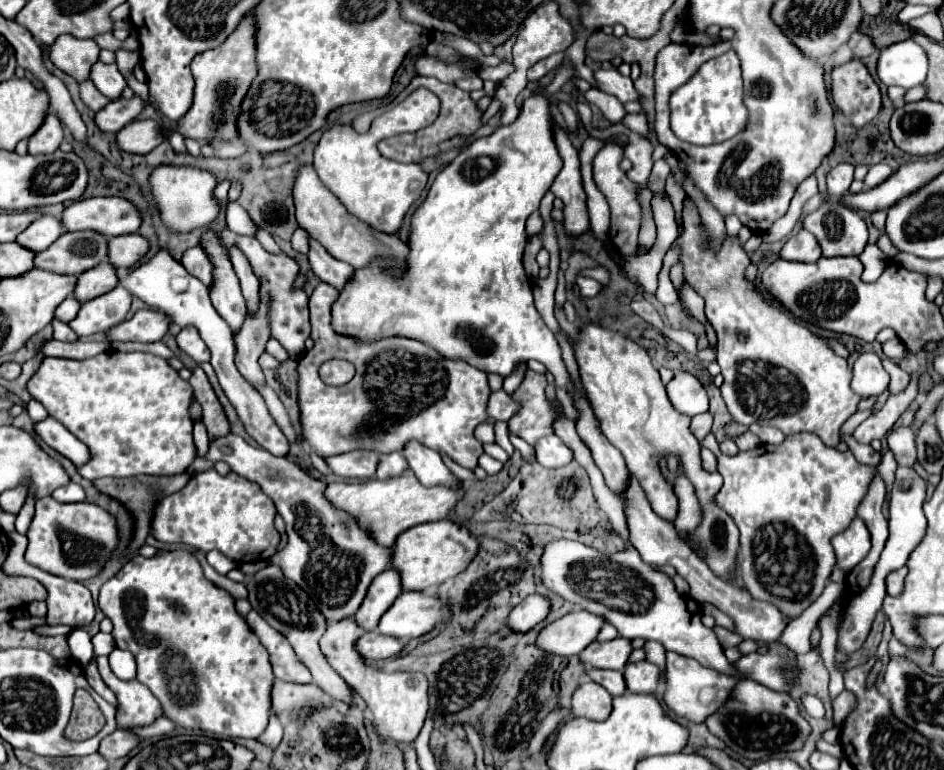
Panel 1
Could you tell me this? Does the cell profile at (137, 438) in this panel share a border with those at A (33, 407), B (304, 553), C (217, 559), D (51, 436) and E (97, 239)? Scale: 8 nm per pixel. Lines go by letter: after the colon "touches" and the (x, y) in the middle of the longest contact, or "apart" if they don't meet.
A: touches (42, 405)
B: touches (191, 463)
C: apart
D: touches (75, 436)
E: apart

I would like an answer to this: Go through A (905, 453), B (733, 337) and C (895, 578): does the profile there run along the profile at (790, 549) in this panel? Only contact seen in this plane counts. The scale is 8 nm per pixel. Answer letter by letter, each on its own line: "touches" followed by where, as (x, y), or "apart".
A: apart
B: touches (816, 435)
C: apart

